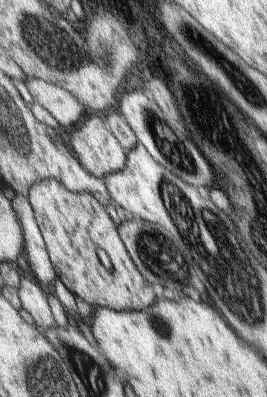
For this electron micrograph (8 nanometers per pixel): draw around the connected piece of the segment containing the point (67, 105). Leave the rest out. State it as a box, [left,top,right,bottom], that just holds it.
[24,77,86,128]

